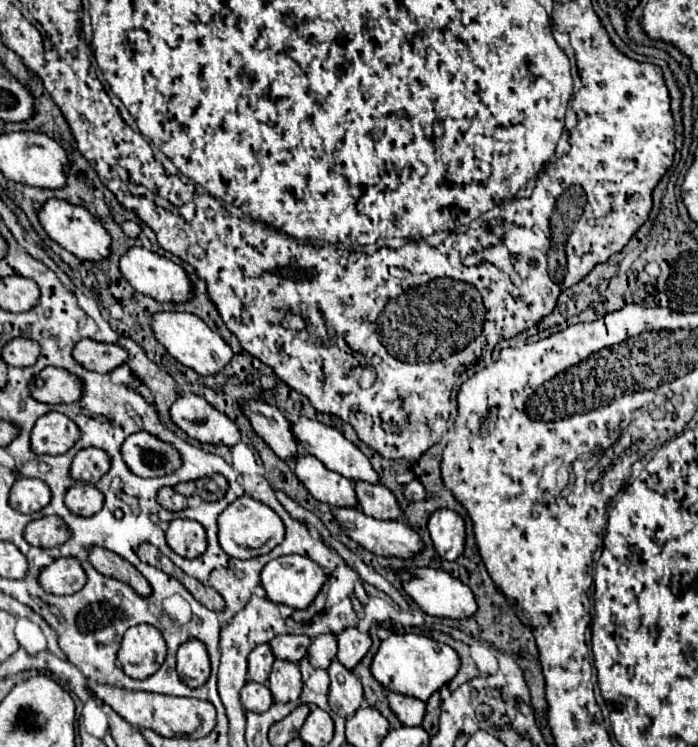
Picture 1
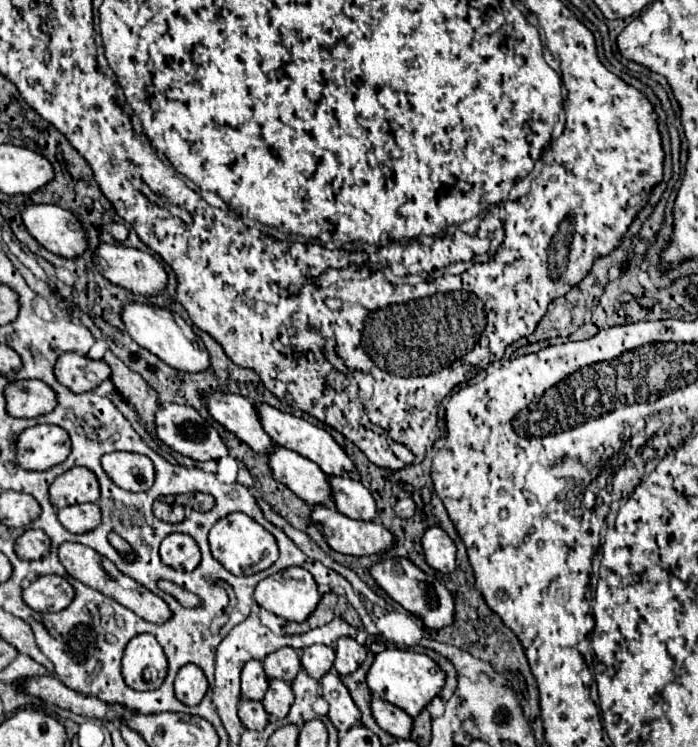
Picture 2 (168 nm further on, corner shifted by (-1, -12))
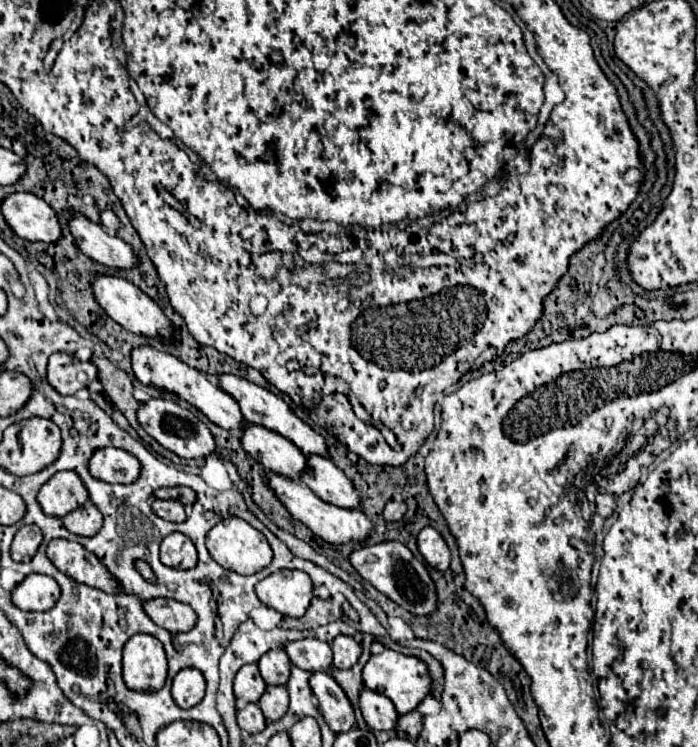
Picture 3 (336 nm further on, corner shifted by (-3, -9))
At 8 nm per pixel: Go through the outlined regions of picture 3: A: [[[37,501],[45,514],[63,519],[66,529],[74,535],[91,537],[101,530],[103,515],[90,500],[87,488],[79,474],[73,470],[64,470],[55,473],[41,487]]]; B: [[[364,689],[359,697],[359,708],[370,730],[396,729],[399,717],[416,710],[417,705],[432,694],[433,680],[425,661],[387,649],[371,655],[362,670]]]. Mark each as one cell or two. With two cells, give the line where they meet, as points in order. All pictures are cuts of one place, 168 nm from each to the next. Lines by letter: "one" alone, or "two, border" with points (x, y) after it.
A: two, border (90, 500), (87, 500), (61, 517)
B: two, border (364, 687), (366, 686), (381, 692), (392, 703), (399, 716)

